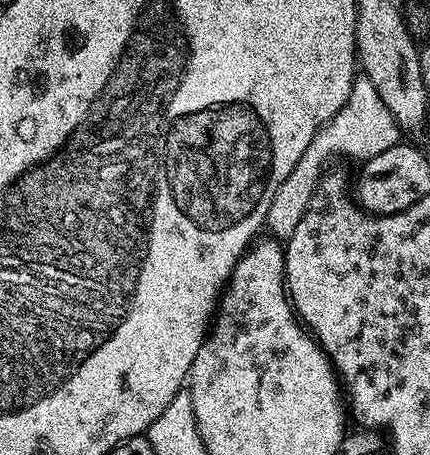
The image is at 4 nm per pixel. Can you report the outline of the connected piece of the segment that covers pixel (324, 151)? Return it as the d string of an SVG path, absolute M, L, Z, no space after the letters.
M366 76L356 77L353 88L350 89L349 100L341 108L341 112L337 112L337 116L333 116L319 128L313 140L309 140L309 148L305 148L301 160L297 160L293 172L289 172L285 180L281 180L281 188L277 188L273 196L273 204L269 204L265 223L270 237L286 240L293 236L297 224L301 224L301 216L305 216L313 200L319 179L334 163L331 162L334 158L366 160L400 145L401 138L399 137L401 137L401 131L397 120L393 112L389 112L389 108L385 106L385 100L381 100L377 88Z

